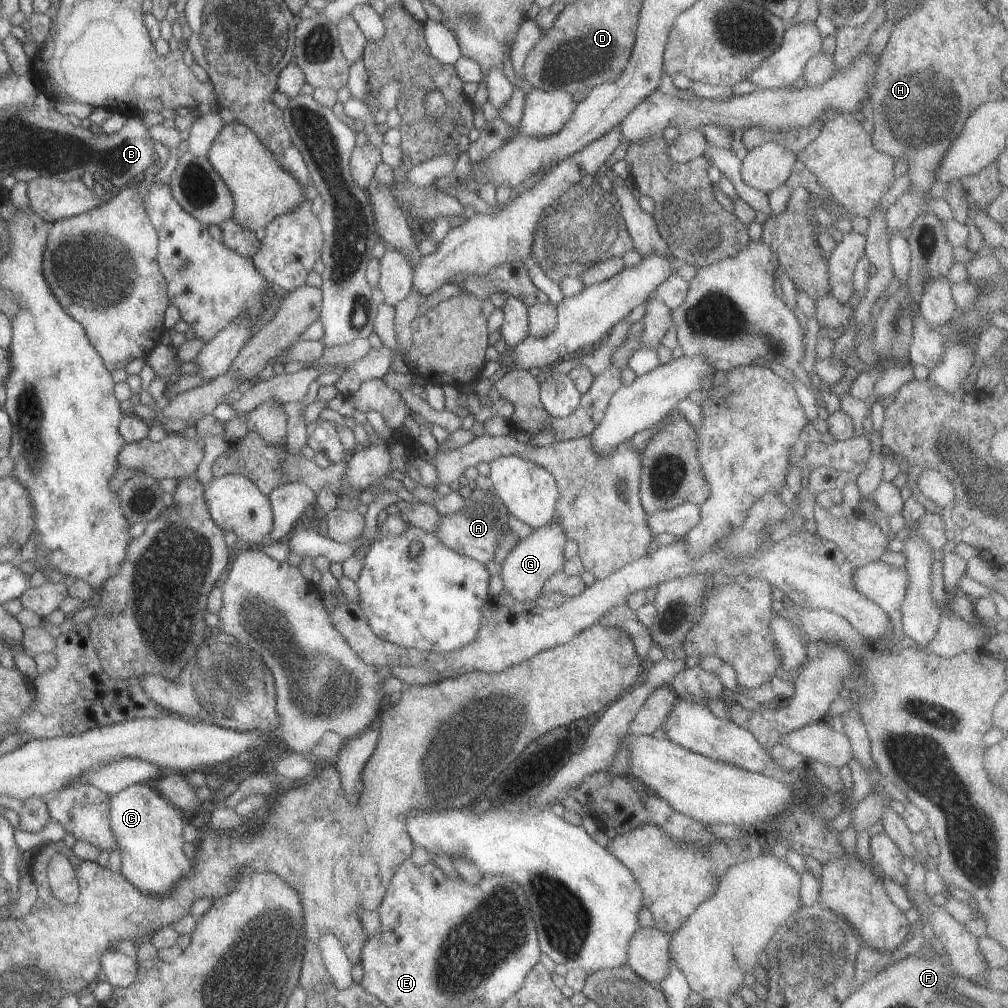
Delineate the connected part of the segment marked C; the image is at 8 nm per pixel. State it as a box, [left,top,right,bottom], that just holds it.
[109,783,192,896]

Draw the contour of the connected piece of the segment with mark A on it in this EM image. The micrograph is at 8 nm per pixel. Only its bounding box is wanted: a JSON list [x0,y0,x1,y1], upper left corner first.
[434,486,508,564]

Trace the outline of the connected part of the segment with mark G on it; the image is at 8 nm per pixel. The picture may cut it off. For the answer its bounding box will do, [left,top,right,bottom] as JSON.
[498,522,565,602]

